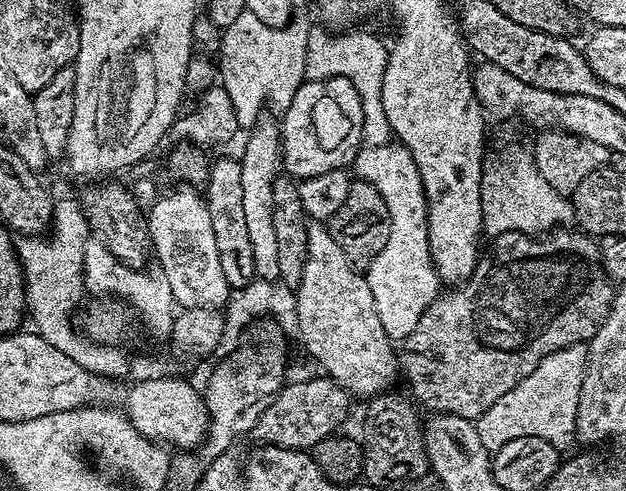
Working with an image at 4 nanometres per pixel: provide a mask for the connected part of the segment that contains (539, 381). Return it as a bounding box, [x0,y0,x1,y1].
[476,343,587,453]

